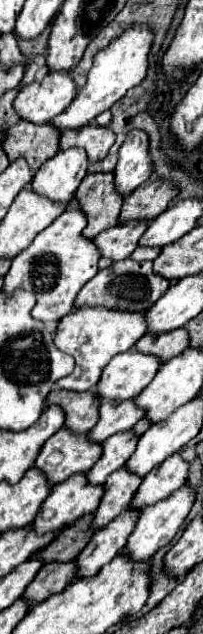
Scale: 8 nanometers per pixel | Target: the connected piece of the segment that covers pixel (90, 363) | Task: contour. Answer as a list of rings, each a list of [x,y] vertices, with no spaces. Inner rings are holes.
[[[84,305],[68,317],[62,317],[58,323],[58,329],[54,333],[54,343],[60,351],[68,353],[74,357],[76,365],[74,371],[62,379],[56,381],[60,389],[70,389],[70,391],[88,391],[98,385],[102,369],[108,365],[108,361],[118,355],[128,351],[130,347],[136,345],[136,341],[148,331],[146,323],[146,311],[144,313],[128,313],[120,309],[108,309],[102,305]]]

